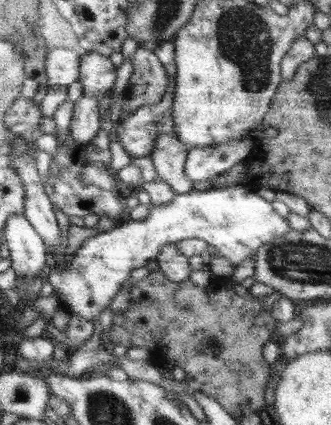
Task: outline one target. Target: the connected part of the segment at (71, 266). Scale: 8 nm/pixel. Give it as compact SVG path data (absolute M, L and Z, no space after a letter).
M241 185L224 189L207 191L191 190L177 194L170 202L150 206L150 214L141 221L127 218L122 223L116 223L109 231L100 232L96 236L86 238L70 261L64 261L54 271L46 273L46 281L50 282L58 293L58 301L69 313L76 313L86 321L100 319L102 309L106 307L119 292L120 285L130 278L130 273L136 267L144 267L149 260L155 259L160 248L168 243L198 238L214 245L220 255L232 263L232 267L244 263L257 249L268 243L276 236L283 236L290 230L288 221L278 215L273 209L272 202L257 195L256 191L248 190Z

